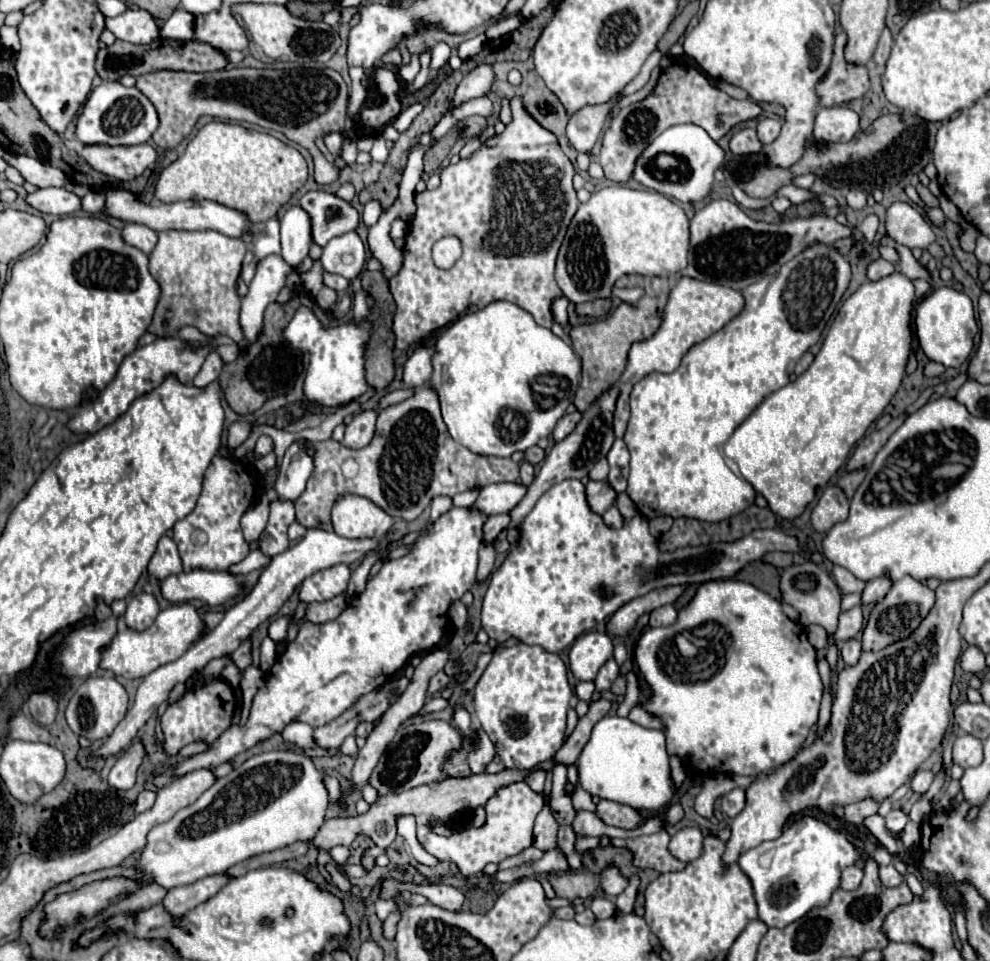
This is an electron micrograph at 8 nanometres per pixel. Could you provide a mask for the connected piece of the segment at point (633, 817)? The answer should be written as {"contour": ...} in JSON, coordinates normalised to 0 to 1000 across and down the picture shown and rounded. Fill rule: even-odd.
{"contour":[[[607,832],[603,837],[603,849],[615,860],[625,860],[625,862],[633,862],[633,864],[639,864],[639,862],[647,860],[647,855],[649,855],[647,849],[637,839],[631,839],[631,837],[625,837],[619,832]]]}

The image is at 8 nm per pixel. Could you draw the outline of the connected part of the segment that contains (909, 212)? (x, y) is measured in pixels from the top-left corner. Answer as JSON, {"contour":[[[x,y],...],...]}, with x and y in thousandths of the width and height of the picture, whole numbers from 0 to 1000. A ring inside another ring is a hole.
{"contour":[[[902,210],[896,216],[894,237],[906,254],[912,254],[916,258],[934,260],[940,252],[944,252],[940,233],[916,210]]]}

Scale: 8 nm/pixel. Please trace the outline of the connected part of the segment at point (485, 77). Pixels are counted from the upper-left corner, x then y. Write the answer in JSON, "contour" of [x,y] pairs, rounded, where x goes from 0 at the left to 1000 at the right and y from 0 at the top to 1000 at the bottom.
{"contour":[[[488,67],[488,69],[482,69],[480,73],[476,73],[468,85],[464,87],[464,96],[458,101],[454,113],[462,110],[466,110],[468,106],[476,104],[476,102],[486,102],[486,100],[492,100],[498,92],[498,85],[500,85],[500,75],[498,75],[498,69],[494,67]]]}

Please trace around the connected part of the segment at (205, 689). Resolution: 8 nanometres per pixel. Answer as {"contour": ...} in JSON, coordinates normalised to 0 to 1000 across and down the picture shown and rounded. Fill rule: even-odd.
{"contour":[[[215,706],[211,710],[205,710],[203,714],[189,716],[189,720],[179,730],[171,733],[163,745],[163,762],[167,768],[163,772],[163,778],[169,787],[179,787],[181,780],[189,774],[219,770],[233,755],[237,735],[239,733],[235,716],[225,706]]]}

